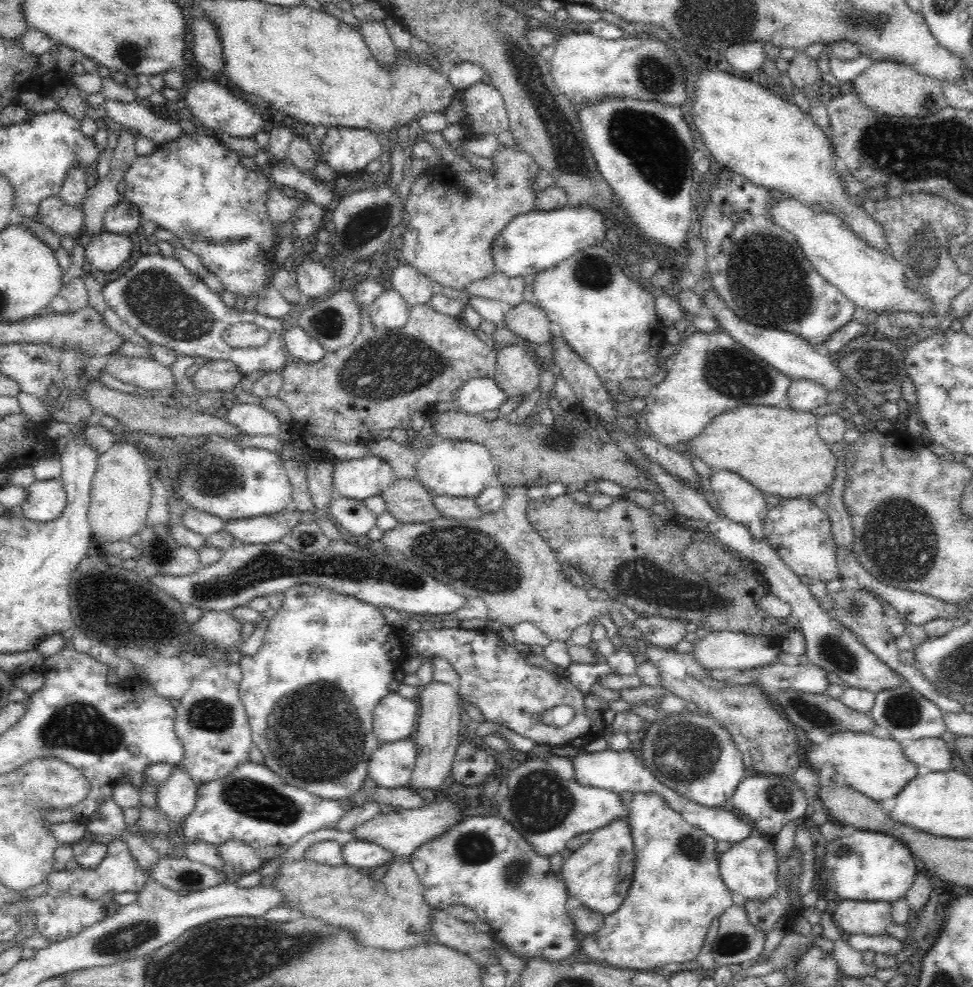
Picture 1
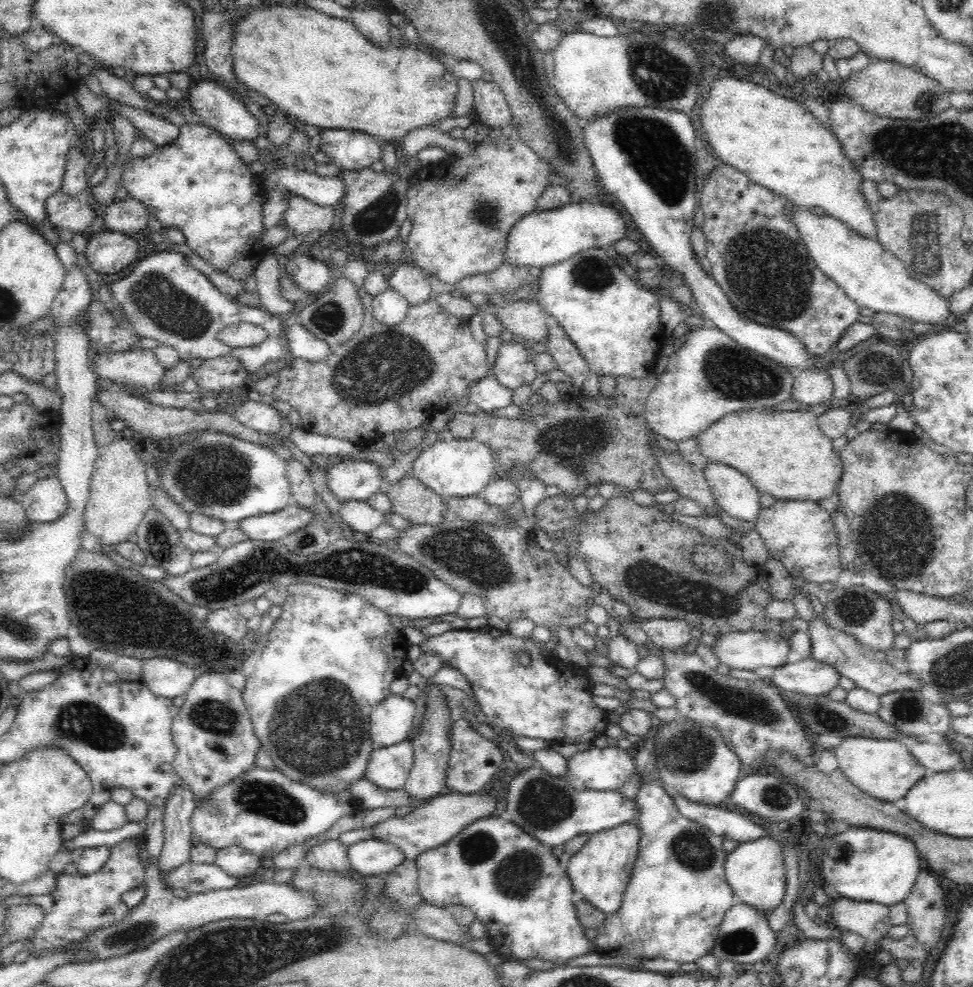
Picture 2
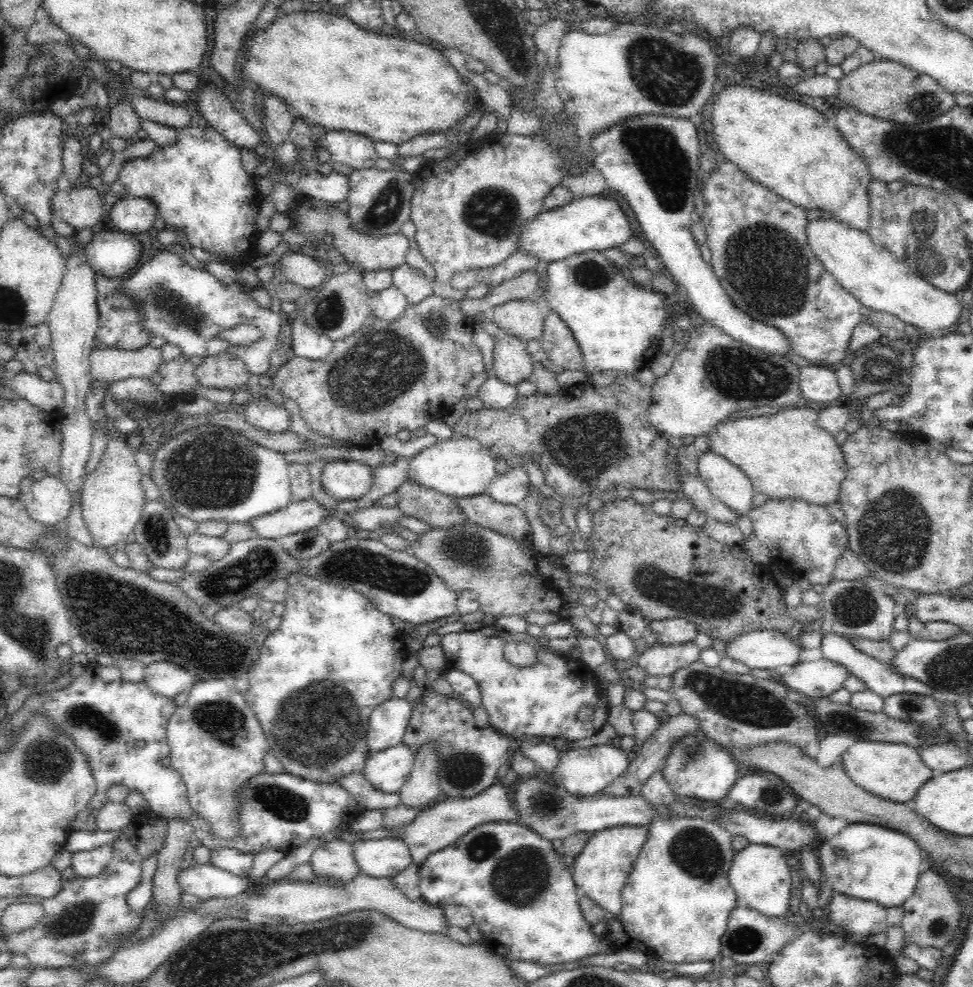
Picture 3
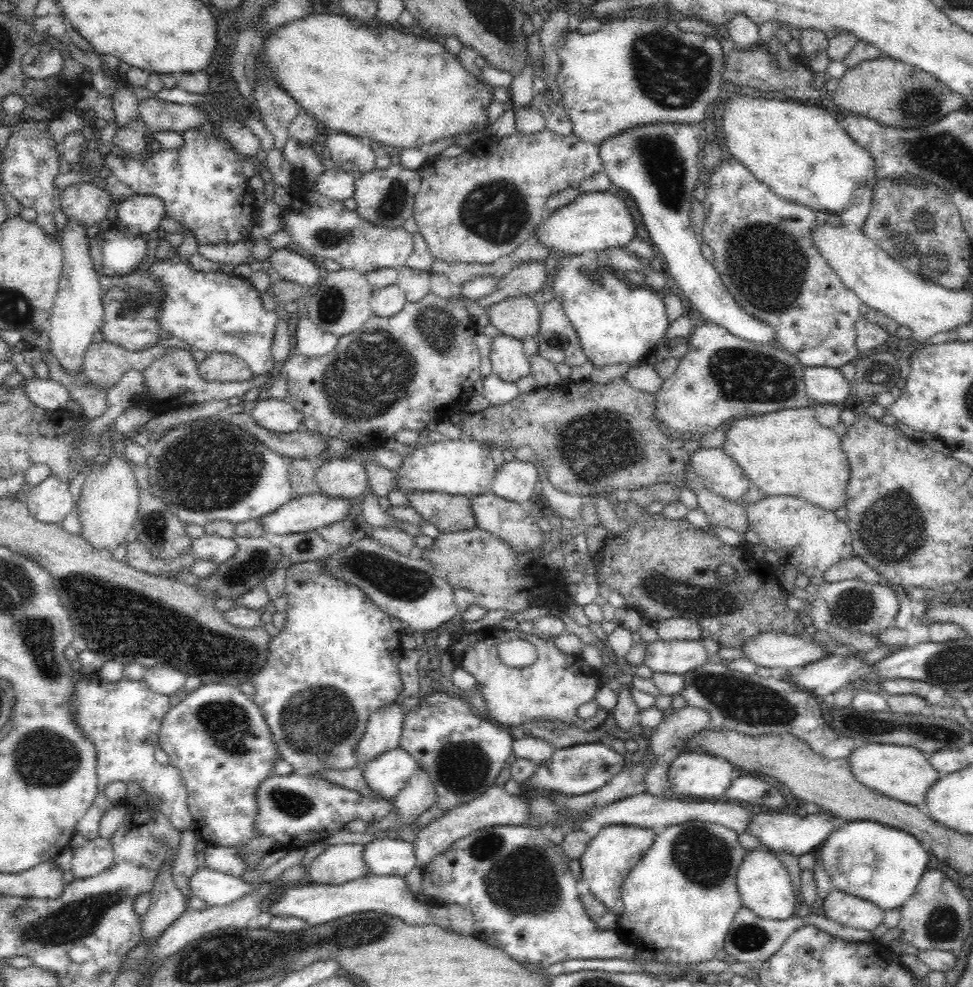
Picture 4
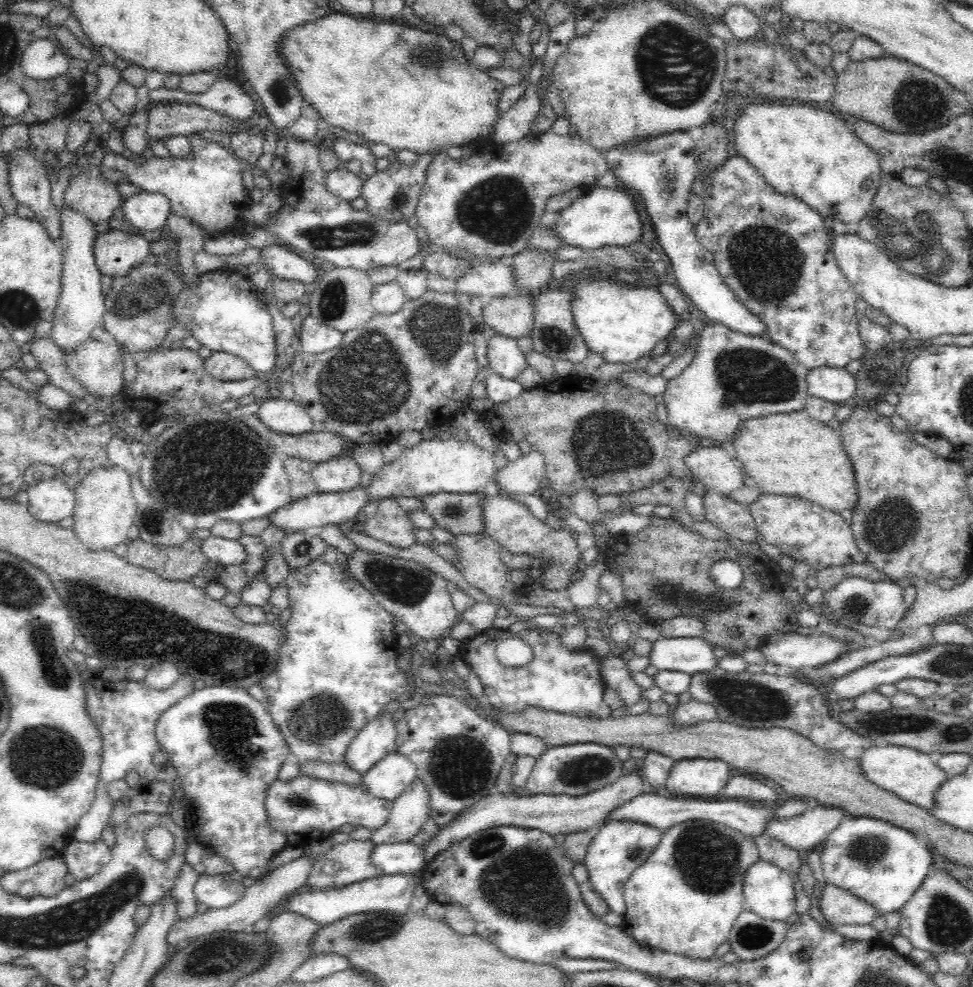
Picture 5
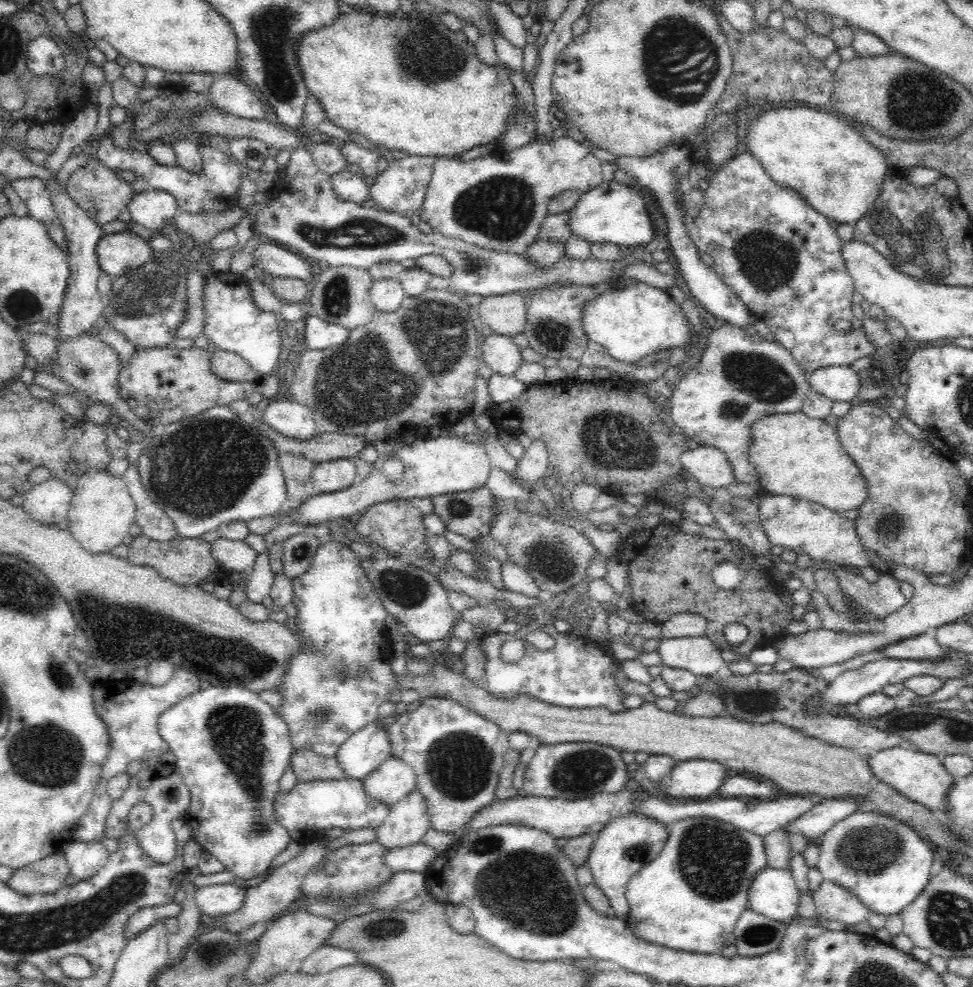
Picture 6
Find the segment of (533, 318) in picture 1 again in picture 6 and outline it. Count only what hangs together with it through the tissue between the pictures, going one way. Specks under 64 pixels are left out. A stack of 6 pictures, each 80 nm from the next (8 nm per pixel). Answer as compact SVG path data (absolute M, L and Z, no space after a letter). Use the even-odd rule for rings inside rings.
M521 292L483 297L478 310L481 321L496 334L512 337L523 333L527 300L527 294Z

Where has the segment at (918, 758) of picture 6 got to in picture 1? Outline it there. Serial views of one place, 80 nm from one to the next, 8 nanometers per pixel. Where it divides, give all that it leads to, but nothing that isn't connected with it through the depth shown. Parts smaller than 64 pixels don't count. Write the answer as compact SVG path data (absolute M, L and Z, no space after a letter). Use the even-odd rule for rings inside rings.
M841 731L828 734L819 744L802 740L800 749L806 759L805 764L812 770L818 773L822 767L831 766L836 774L844 776L850 788L875 801L896 796L900 788L904 788L904 784L915 776L918 767L904 757L902 744L898 741L892 737L877 738L871 733Z

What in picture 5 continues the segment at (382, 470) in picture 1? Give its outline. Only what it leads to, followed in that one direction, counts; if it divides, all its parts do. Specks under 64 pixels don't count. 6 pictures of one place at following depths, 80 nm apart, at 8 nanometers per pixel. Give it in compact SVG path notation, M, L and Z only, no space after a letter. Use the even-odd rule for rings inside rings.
M333 457L315 464L312 481L316 484L319 493L350 492L360 488L361 471L354 458Z

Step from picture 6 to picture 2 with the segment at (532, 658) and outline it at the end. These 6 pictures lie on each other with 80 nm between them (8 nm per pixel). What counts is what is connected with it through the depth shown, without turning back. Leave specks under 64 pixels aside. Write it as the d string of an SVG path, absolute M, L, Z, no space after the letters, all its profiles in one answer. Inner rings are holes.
M481 621L469 628L450 629L439 635L424 636L424 641L418 646L424 653L438 653L444 662L450 663L468 679L472 696L488 717L490 725L500 733L506 729L515 736L542 738L552 744L576 744L593 741L606 731L608 712L592 703L592 682L584 677L587 670L584 667L580 669L573 662L560 663L552 659L542 645L537 644L534 650L534 662L530 661L528 666L524 666L519 661L520 652L528 652L526 650L534 646L526 646L522 639L514 638L510 633L504 633Z

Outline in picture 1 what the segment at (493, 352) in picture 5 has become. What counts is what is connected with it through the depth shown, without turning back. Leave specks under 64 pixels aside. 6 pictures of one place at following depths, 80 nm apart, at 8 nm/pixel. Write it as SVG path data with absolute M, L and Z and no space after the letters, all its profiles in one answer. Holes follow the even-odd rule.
M505 344L497 354L494 380L506 398L524 402L541 383L536 362L519 345Z

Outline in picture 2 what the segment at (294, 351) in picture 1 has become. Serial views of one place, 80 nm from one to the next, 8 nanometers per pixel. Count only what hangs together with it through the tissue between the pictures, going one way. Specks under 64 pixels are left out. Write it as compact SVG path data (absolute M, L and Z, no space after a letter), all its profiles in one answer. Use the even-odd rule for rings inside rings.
M298 321L289 324L285 338L294 358L312 362L320 362L330 352L328 343L314 337L304 325Z

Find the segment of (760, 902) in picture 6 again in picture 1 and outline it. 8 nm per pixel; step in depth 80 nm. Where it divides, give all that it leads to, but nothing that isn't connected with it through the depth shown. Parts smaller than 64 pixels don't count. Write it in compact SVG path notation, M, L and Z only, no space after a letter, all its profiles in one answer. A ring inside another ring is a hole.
M753 831L744 840L732 843L726 852L719 855L718 870L730 892L742 894L745 900L770 898L778 890L778 865L776 865L776 849L774 849L773 837L763 836Z

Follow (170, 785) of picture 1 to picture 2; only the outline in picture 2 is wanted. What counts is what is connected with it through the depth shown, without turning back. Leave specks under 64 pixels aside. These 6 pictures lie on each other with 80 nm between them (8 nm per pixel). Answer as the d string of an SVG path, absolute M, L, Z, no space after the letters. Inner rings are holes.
M185 780L174 784L162 807L164 844L158 860L161 872L191 860L195 837L190 829L190 818L196 805L194 793Z

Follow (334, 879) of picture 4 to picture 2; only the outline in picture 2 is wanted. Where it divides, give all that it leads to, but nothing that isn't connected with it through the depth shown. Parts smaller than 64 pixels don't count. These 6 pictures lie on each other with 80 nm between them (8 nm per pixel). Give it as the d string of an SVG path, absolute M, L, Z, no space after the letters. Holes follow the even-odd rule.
M326 839L306 850L304 863L320 870L351 872L350 861L346 855L347 846L338 839Z

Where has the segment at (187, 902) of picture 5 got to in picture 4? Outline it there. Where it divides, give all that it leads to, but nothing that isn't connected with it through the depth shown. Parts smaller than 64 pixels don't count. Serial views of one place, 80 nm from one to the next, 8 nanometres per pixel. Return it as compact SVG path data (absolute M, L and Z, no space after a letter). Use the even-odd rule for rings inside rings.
M193 829L181 831L180 846L178 846L173 860L172 876L185 898L192 895L190 894L190 887L188 887L188 880L199 868L195 854L197 841L198 836Z

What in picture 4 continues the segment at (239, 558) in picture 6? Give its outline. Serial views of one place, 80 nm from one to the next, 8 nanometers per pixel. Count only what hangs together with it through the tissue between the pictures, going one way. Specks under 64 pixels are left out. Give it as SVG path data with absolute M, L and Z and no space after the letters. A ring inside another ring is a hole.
M201 535L190 540L189 548L197 558L218 565L236 554L236 541L216 535Z

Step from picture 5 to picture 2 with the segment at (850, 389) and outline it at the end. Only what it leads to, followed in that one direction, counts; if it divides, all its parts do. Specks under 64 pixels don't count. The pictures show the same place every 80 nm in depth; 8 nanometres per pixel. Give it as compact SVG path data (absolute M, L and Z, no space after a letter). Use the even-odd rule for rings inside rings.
M802 371L795 374L790 399L819 409L831 405L833 383L828 371Z

